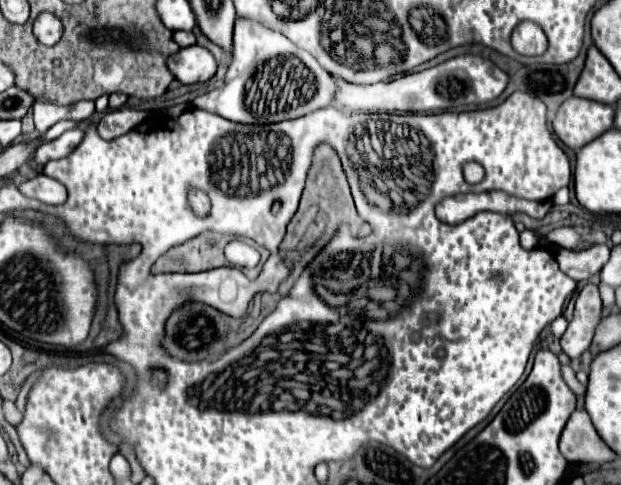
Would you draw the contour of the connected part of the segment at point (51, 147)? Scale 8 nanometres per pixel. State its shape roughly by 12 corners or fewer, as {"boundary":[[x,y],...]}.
{"boundary":[[74,127],[54,141],[36,151],[38,163],[70,155],[84,137]]}

